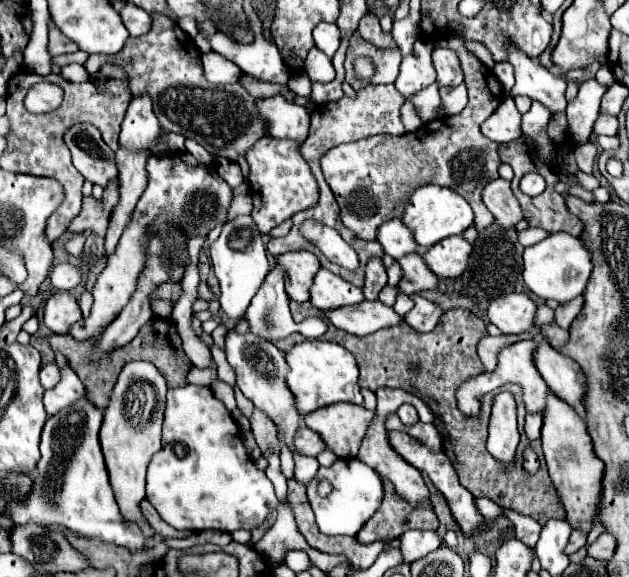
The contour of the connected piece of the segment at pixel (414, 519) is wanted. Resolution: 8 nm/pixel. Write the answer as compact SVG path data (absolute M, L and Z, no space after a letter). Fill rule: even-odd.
M384 482L384 500L376 514L362 526L358 532L358 542L370 544L384 538L398 538L402 532L412 528L438 528L438 518L430 506L422 506L422 510L410 510L402 498L394 494L390 482Z

